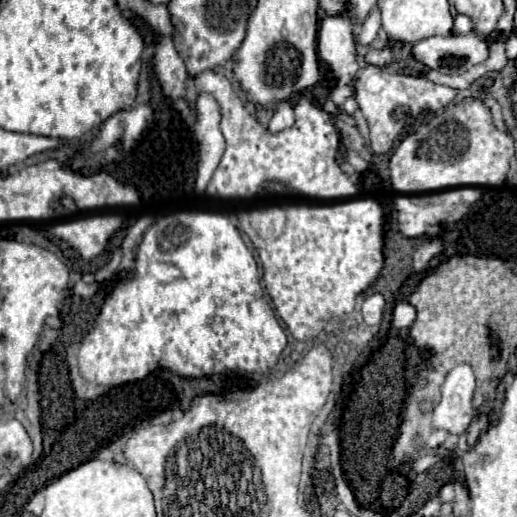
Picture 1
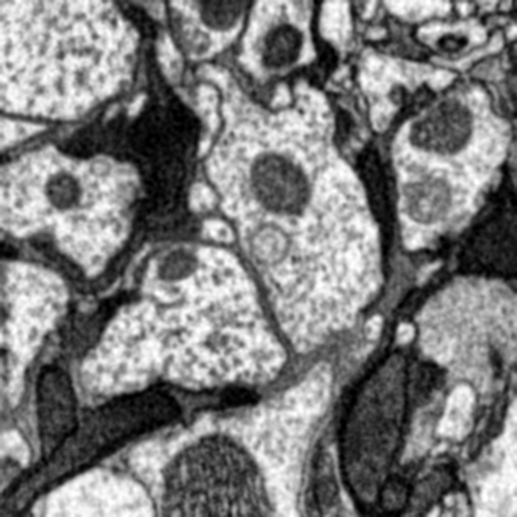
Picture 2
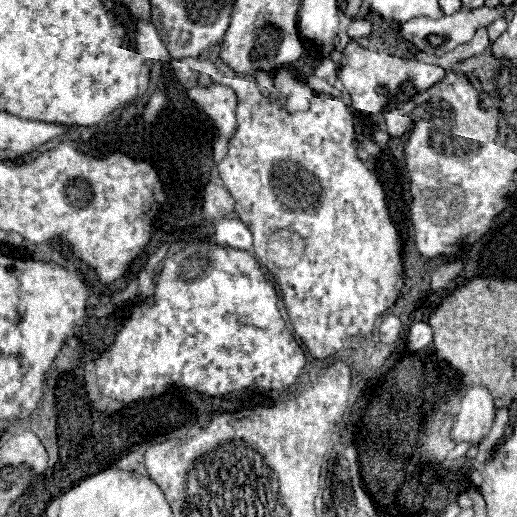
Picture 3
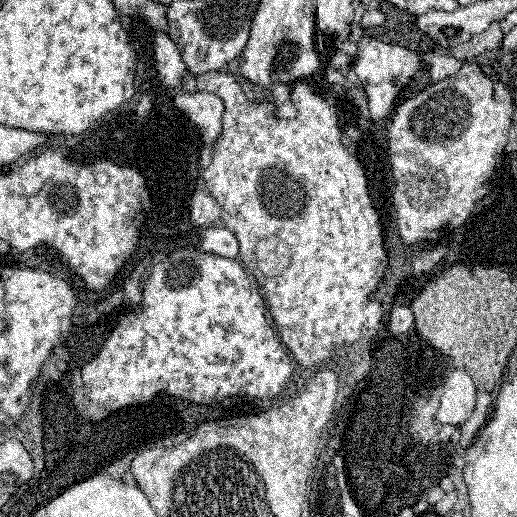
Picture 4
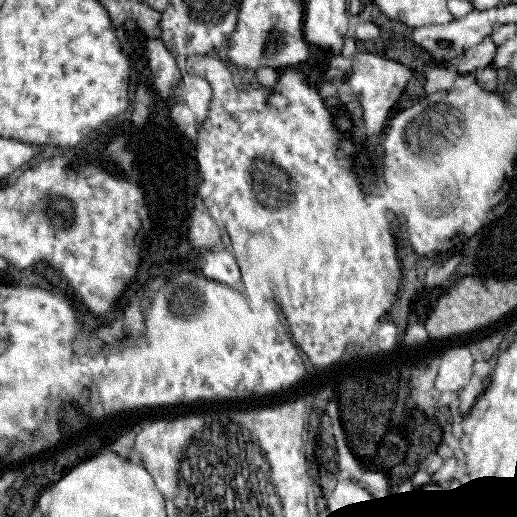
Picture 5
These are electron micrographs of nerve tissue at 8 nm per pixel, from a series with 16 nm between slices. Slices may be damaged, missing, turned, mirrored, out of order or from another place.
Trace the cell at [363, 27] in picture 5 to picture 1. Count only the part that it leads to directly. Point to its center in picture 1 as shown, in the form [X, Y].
[380, 57]

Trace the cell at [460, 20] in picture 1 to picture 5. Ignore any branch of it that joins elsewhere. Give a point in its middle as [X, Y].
[456, 5]

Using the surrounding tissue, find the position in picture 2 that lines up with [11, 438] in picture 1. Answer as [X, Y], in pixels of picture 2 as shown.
[11, 444]

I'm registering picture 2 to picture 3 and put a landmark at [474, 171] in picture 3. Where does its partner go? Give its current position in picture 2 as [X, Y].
[458, 167]

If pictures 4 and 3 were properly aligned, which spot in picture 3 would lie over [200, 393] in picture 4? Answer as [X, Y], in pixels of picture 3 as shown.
[214, 385]

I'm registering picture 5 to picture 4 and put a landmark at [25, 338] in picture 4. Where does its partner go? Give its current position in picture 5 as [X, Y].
[25, 361]

